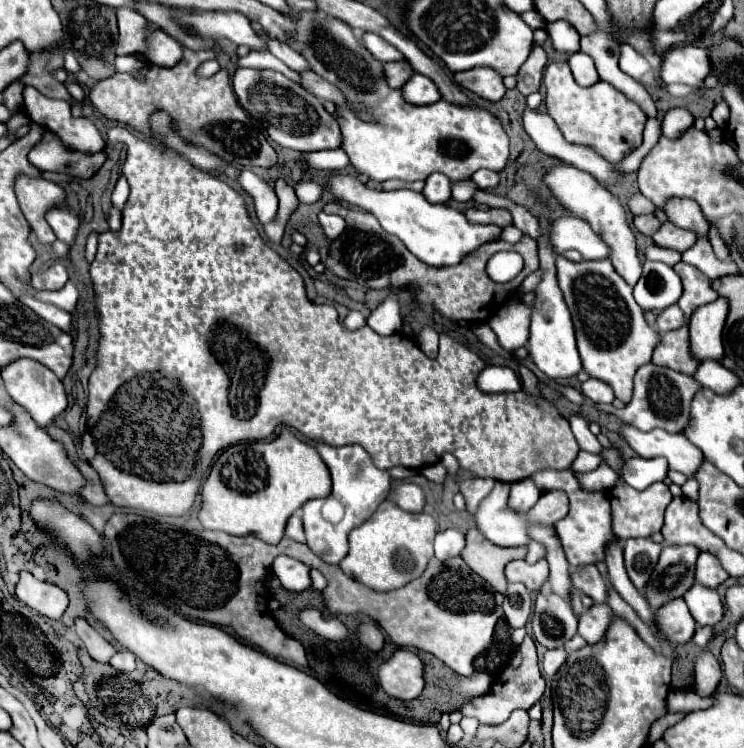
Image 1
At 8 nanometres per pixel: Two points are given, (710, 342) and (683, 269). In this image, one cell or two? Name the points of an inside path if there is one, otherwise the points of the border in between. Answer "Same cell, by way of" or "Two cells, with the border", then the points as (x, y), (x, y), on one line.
Two cells, with the border (688, 321), (698, 307), (713, 303), (719, 296)

